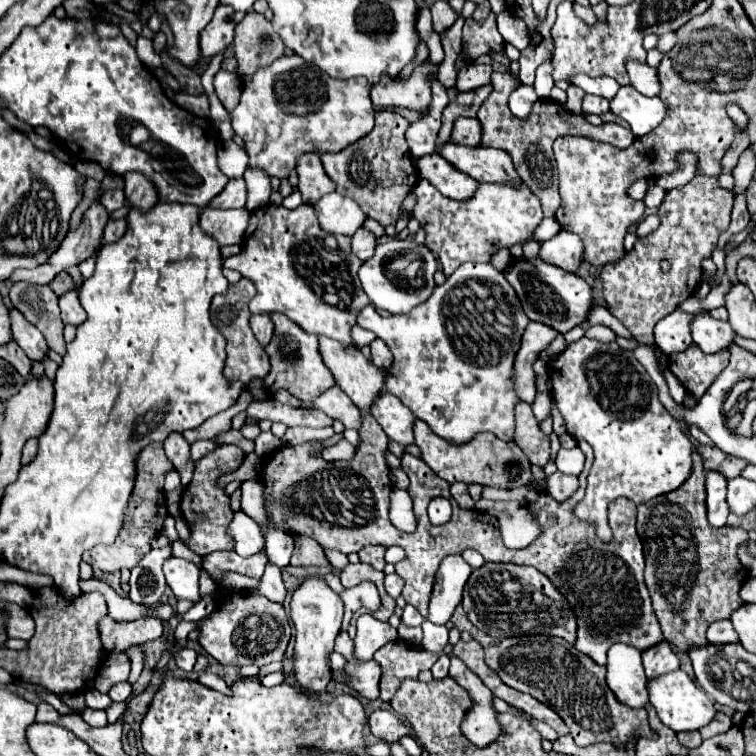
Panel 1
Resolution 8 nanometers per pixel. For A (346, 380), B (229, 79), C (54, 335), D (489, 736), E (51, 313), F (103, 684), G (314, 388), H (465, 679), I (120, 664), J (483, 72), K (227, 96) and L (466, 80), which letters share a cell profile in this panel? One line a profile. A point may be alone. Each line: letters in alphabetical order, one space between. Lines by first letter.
A
B K
C E
D H
F I
G
J L

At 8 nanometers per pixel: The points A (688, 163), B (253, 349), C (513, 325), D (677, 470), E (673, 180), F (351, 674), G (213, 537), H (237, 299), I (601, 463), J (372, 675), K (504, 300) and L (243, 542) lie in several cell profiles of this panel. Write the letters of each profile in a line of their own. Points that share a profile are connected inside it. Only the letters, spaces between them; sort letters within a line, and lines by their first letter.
A E
B H
C K
D I
F J
G
L

